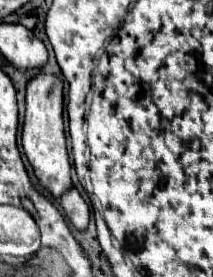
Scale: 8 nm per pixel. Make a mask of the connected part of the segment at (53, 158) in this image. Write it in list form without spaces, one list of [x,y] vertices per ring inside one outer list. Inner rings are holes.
[[[37,74],[27,84],[27,110],[23,120],[21,144],[31,162],[39,184],[53,196],[61,196],[71,184],[71,162],[67,154],[67,140],[63,128],[63,78],[57,74]]]

